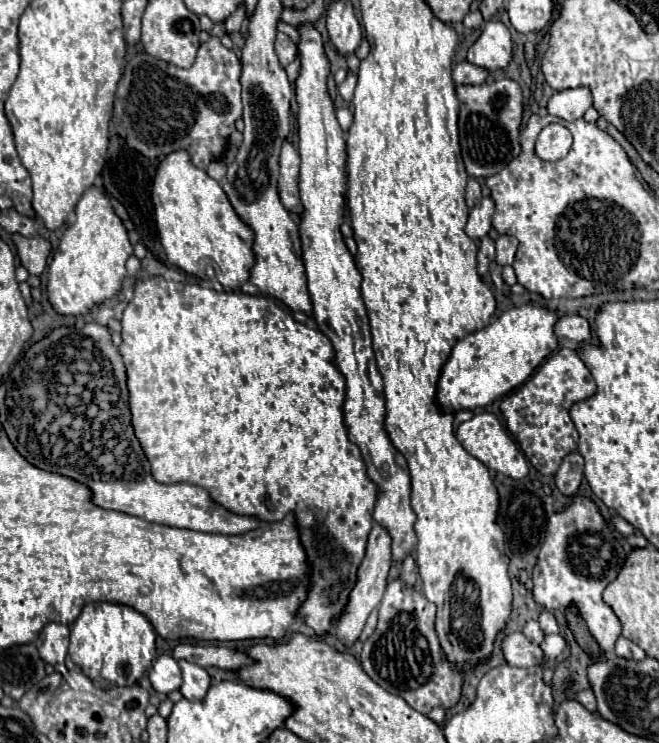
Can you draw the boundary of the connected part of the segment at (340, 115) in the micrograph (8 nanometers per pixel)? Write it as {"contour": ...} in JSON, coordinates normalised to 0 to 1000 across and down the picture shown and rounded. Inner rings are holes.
{"contour":[[[520,141],[520,144],[514,144],[514,147],[508,149],[508,155],[511,155],[511,163],[514,163],[517,174],[527,179],[530,168],[536,166],[536,152],[533,152],[533,147],[530,147],[527,141]]]}

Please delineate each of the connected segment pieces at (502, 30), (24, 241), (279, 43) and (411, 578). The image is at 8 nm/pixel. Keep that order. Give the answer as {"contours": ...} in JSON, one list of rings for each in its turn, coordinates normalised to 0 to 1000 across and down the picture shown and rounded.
{"contours":[[[[739,28],[730,50],[709,69],[709,82],[739,96],[760,96],[778,79],[775,47],[760,28]]],[[[20,316],[20,327],[26,332],[26,343],[32,349],[32,357],[44,365],[44,370],[62,370],[71,359],[71,346],[77,341],[77,327],[65,319],[32,319]]],[[[420,44],[420,55],[417,55],[417,69],[420,69],[420,74],[423,74],[423,82],[426,82],[426,87],[429,90],[436,90],[445,79],[448,79],[448,74],[451,74],[451,61],[436,50],[436,47],[426,47],[426,44]]],[[[624,747],[615,750],[615,755],[612,755],[608,779],[612,779],[618,787],[630,787],[630,782],[633,782],[633,758],[630,758],[630,752],[627,752]]]]}

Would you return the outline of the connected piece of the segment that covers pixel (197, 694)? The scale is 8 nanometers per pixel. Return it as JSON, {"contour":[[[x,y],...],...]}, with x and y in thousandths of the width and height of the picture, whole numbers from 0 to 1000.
{"contour":[[[272,890],[272,898],[278,903],[278,922],[275,922],[275,933],[281,941],[287,943],[302,943],[311,938],[314,927],[317,927],[317,906],[296,895],[296,892],[287,892],[287,890]]]}

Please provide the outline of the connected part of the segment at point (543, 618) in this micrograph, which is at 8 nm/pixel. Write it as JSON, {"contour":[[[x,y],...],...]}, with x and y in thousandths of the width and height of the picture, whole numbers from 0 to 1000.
{"contour":[[[830,820],[821,822],[821,828],[818,828],[818,841],[821,841],[821,847],[824,847],[827,852],[845,852],[845,833],[842,833],[842,828],[839,828],[836,822],[830,822]]]}

